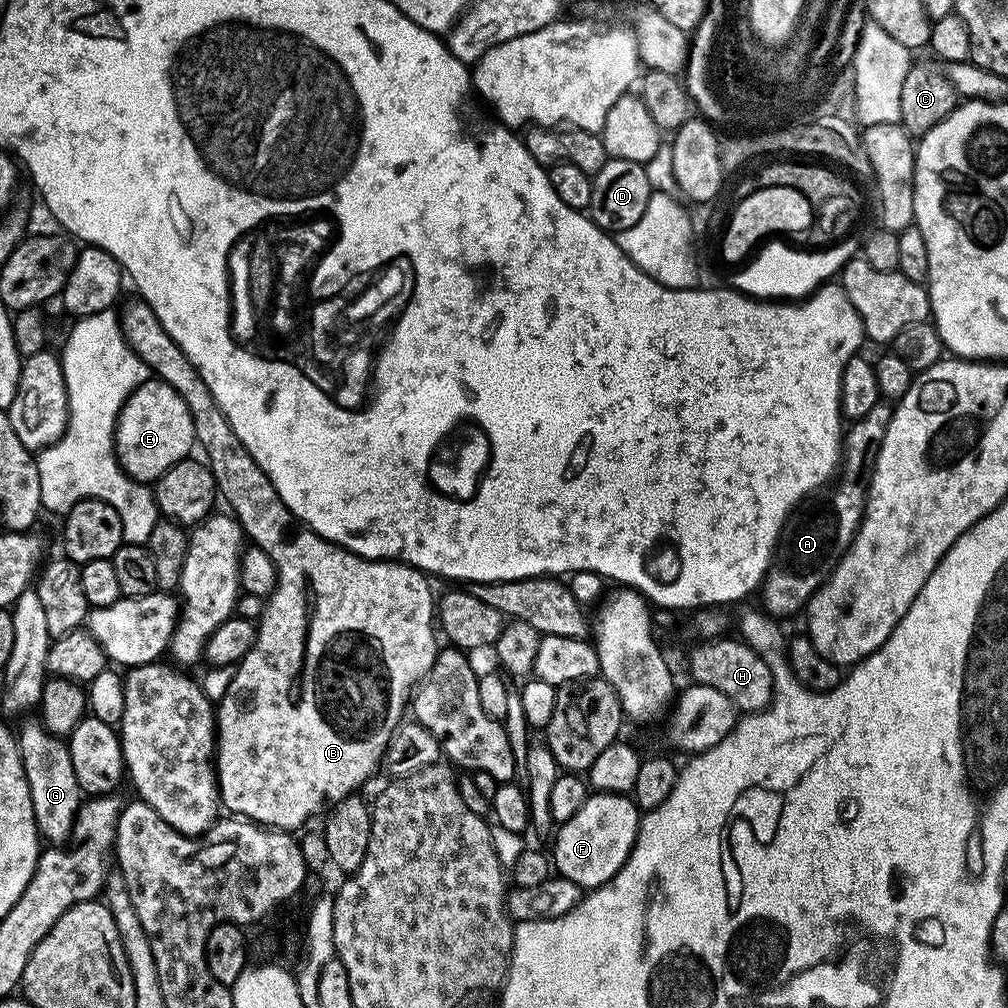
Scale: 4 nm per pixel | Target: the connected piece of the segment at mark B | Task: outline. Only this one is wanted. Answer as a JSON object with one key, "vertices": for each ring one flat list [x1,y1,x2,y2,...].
{"vertices":[[133,298,124,309,119,309,118,315,120,328,124,331,126,342,136,351,138,358,142,358,142,362,146,362,149,370,164,383,169,384,182,398,182,402,186,402,186,406,190,410,196,440,199,447,200,444,204,447,203,459,208,467,215,471,219,483,223,485,223,495,225,492,229,496,228,504,233,508,231,511,234,513,235,519,239,520,241,528,244,529,245,537,251,543,257,544,262,550,266,550,266,554,270,554,276,567,276,588,271,596,267,597,266,603,263,605,263,612,258,617,256,640,245,656,235,665,234,678,216,708,216,783,220,786,220,803,227,811,228,808,232,811,229,813,251,820,261,826,267,826,272,830,296,830,292,828,302,827,311,816,318,815,320,811,323,813,325,810,340,804,347,796,359,793,361,791,359,788,385,763,388,745,405,719,403,716,404,712,406,716,410,697,416,685,428,675,436,660,438,628,434,623,434,596,432,600,432,588,428,585,429,577,420,569,411,568,409,564,402,564,398,560,371,560,365,556,354,554,350,549,330,543,326,538,322,538,317,532,312,531,311,528,301,524,300,519,282,502,278,490,274,490,270,478,266,478,266,474,258,466,258,462,254,462,254,458,250,458,250,454,246,450,246,446,242,446,238,434,234,434,226,414,222,414,218,402,214,402,206,382,202,382,202,378,194,366,194,362,190,362,190,358,186,358,186,354,182,354,182,350,176,345,174,338,170,338,170,334,166,334,162,322,158,322,154,310,150,310,147,302]]}

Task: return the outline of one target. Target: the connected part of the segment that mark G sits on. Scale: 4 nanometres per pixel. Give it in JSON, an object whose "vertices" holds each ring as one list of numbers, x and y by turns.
{"vertices":[[36,720,26,723,16,737,27,785,30,786,36,827,47,843,65,845,71,839,77,810,84,800,67,743,61,737,49,734]]}

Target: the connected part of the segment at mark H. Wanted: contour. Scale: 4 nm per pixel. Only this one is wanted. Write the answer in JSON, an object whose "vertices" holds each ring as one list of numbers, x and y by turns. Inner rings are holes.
{"vertices":[[719,638,693,647,696,649,688,660,692,680,720,690,741,713,761,712,771,704,774,695,774,677,770,674,770,666,766,666,759,652,744,643,743,639,730,639]]}

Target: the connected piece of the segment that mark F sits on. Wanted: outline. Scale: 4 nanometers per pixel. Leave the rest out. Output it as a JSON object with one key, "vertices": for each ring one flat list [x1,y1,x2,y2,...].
{"vertices":[[612,792,589,795,582,810,570,822,559,825,556,845,550,848,555,871,585,890,600,888,607,880,613,880,636,845,641,815,635,800,627,795,616,796]]}

